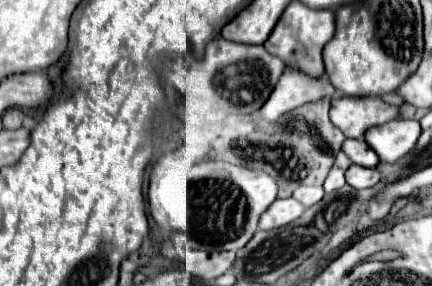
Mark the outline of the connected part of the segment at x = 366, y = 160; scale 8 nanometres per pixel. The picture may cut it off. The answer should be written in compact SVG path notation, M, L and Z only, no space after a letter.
M347 139L343 143L343 153L357 165L361 167L377 167L379 165L379 157L377 153L365 143L365 141L359 141L359 139Z

